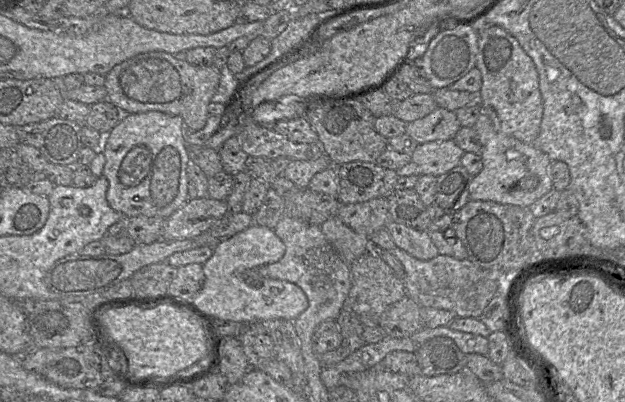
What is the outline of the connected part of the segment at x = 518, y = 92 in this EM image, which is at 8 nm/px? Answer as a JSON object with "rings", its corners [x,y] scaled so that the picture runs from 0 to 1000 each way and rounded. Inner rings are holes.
{"rings":[[[795,62],[765,72],[765,129],[760,167],[768,174],[771,211],[766,261],[802,331],[853,358],[864,328],[869,284],[862,194],[853,149],[827,97]]]}

